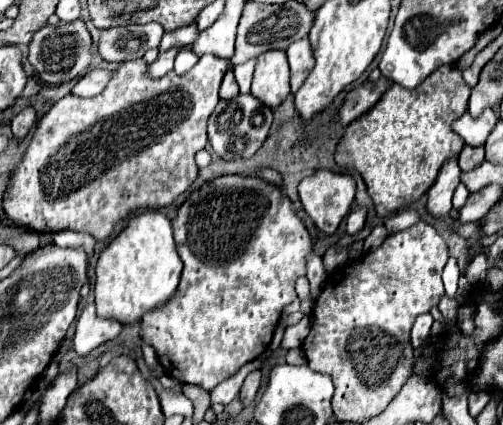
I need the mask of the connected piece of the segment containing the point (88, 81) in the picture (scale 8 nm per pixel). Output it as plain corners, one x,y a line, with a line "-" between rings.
110,69
88,71
72,91
74,91
74,95
80,95
80,97
94,97
94,95
102,93
102,89
108,85
108,81
112,77
114,77
114,71
110,71

